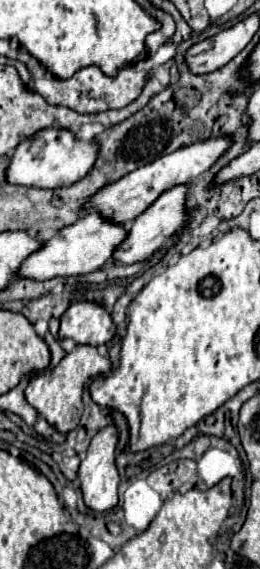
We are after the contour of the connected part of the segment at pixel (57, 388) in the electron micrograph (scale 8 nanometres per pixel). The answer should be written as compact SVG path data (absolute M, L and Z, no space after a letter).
M75 346L73 352L69 352L49 374L49 378L45 380L45 384L39 388L39 376L35 376L27 388L25 388L25 398L27 402L39 412L39 416L43 416L55 430L67 434L71 430L75 430L79 426L81 414L83 414L83 402L81 402L81 394L83 394L83 386L89 378L99 376L99 374L107 374L111 370L111 360L101 356L97 352L95 346Z

